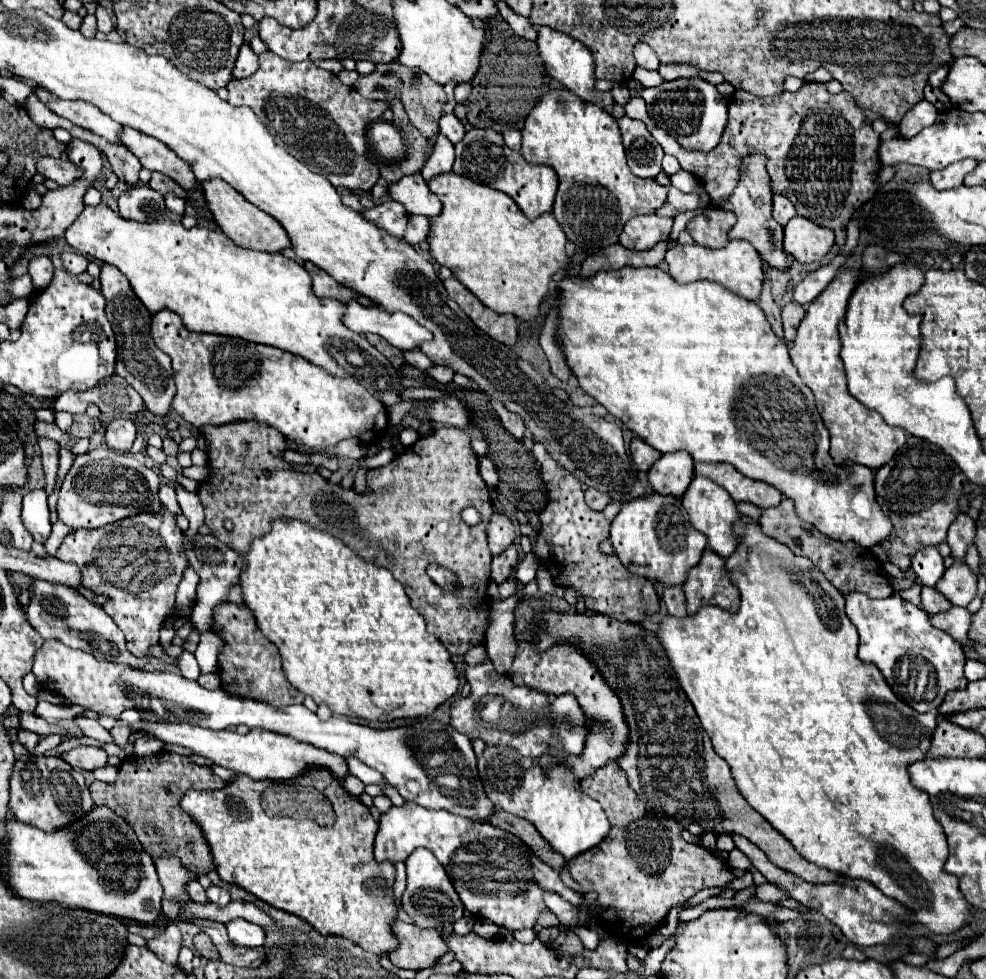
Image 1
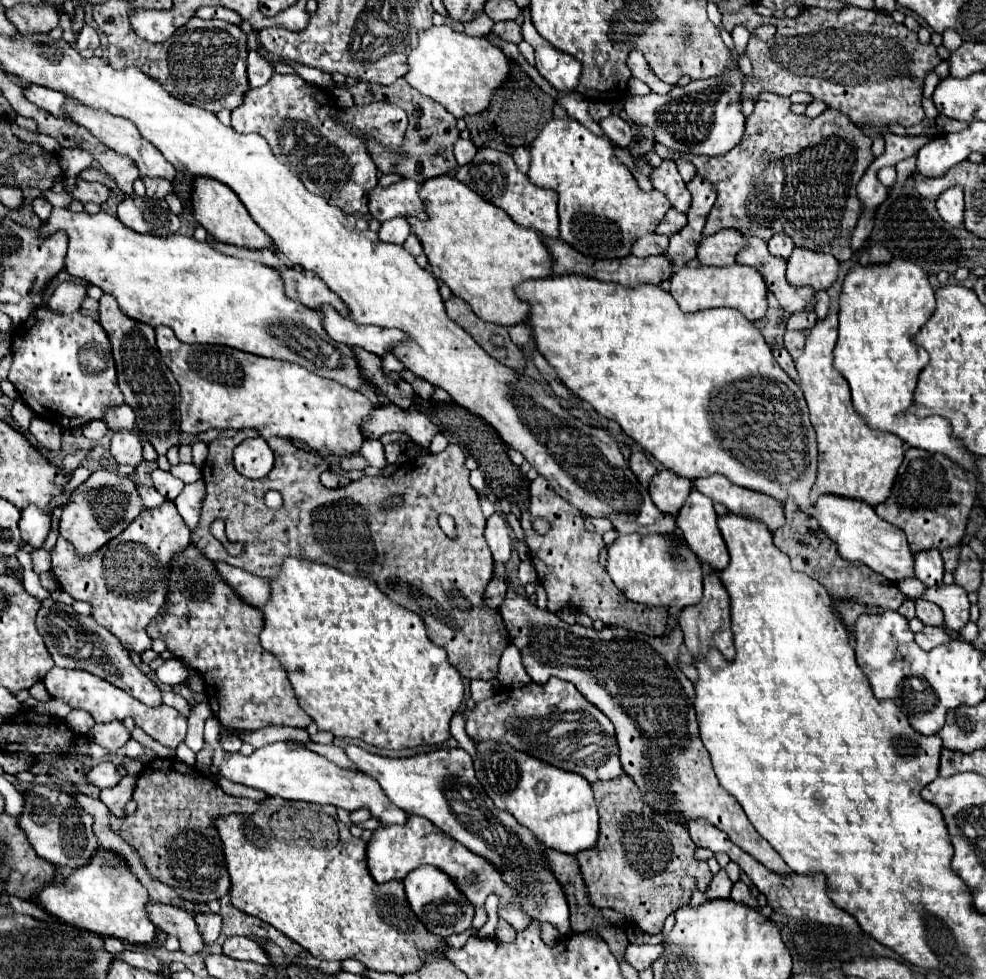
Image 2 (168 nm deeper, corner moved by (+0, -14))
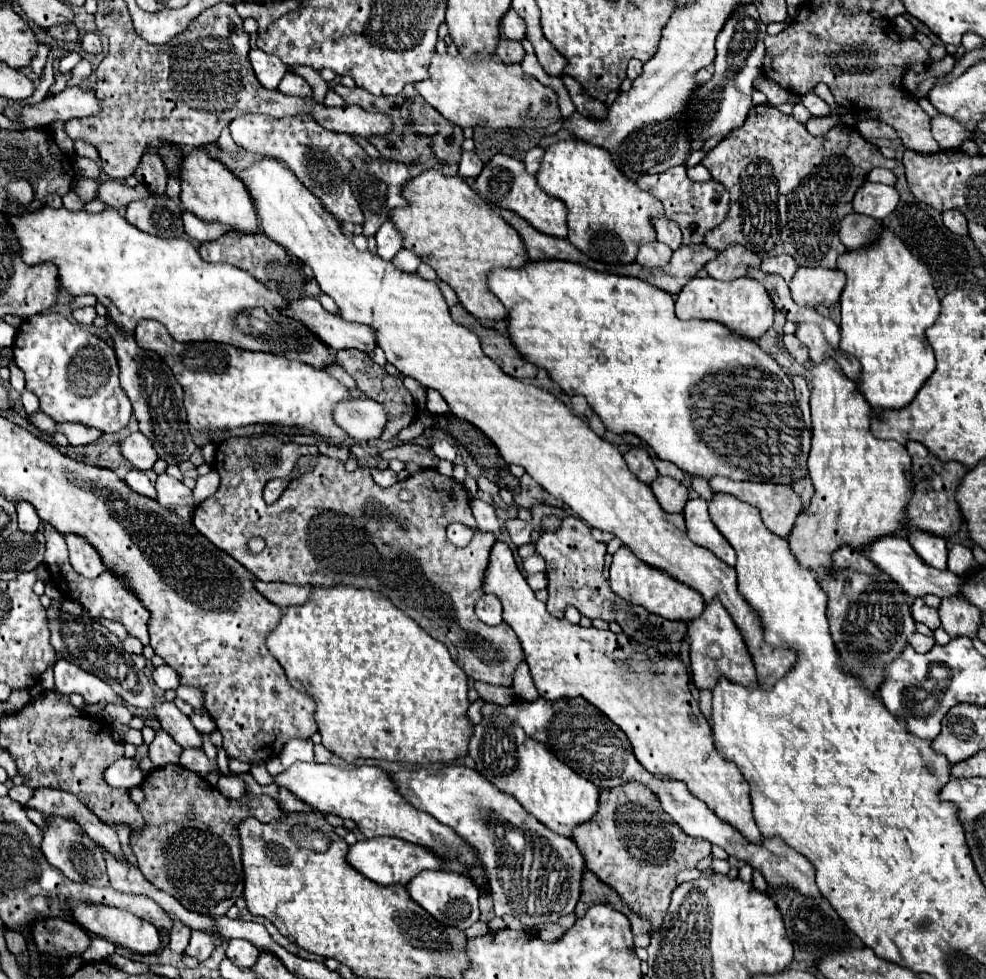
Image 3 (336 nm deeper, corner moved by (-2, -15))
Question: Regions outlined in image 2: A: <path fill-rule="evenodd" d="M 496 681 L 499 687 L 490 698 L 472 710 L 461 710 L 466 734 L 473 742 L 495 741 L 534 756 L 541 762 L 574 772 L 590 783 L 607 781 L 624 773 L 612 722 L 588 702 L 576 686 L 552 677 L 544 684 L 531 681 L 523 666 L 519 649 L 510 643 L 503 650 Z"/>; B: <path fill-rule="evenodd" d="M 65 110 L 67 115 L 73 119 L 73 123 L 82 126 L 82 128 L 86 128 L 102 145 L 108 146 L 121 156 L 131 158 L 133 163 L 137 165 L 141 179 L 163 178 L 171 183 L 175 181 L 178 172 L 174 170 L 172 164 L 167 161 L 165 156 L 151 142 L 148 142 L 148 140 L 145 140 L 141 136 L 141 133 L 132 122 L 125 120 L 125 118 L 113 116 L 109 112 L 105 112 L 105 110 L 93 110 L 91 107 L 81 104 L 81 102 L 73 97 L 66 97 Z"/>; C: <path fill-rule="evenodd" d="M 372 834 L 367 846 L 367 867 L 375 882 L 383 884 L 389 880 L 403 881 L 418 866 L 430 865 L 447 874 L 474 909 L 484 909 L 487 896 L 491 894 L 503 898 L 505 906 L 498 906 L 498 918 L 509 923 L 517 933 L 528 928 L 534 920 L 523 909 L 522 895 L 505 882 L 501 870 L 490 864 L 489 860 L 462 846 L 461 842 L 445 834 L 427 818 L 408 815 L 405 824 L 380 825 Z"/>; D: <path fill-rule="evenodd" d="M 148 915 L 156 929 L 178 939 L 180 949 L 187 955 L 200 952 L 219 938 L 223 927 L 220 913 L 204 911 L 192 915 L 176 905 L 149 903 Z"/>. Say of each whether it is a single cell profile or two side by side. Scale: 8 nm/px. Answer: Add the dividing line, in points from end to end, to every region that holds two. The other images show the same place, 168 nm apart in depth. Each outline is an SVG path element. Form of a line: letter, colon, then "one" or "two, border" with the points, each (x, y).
A: two, border (532, 681), (516, 688), (501, 687)
B: one
C: one
D: two, border (194, 915), (197, 929), (201, 934), (204, 944)

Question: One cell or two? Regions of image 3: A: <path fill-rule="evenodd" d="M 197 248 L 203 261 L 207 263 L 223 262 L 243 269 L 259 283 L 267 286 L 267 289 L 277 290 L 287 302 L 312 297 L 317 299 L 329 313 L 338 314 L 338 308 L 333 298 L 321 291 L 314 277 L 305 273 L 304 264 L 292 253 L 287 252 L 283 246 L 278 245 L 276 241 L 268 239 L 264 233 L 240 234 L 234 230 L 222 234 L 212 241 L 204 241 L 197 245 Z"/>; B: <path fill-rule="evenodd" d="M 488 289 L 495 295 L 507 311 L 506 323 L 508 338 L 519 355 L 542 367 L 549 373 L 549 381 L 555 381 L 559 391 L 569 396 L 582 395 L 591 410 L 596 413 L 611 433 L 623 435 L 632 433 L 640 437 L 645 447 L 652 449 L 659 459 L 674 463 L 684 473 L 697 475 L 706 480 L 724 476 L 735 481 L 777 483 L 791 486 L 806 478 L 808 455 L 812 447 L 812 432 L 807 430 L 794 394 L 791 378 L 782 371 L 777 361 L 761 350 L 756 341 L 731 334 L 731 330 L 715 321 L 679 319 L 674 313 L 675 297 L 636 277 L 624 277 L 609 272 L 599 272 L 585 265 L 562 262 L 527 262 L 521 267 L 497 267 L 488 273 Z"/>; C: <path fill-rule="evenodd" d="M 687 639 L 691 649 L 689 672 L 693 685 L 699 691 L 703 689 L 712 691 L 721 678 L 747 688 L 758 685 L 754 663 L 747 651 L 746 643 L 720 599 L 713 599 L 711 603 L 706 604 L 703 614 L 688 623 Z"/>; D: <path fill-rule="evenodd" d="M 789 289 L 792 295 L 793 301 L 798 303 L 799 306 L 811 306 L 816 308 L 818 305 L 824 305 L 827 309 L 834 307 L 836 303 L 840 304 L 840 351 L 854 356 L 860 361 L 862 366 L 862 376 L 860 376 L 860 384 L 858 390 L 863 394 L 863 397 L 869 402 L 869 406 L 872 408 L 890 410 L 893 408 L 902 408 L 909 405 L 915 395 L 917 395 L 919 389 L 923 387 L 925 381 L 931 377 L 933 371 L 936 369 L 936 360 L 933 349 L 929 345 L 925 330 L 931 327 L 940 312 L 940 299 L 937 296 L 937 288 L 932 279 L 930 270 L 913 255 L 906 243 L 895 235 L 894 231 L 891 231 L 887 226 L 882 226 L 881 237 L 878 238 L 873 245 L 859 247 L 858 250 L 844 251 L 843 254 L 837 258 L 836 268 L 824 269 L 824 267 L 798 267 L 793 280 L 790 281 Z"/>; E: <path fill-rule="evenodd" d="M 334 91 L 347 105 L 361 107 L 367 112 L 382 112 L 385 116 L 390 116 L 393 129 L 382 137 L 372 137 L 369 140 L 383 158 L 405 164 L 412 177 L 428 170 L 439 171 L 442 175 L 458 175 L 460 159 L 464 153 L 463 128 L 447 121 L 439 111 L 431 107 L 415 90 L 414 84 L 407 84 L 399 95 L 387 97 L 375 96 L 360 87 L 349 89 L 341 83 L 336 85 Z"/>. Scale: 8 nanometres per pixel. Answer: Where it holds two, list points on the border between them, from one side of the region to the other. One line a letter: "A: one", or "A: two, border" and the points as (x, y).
A: one
B: one
C: one
D: two, border (836, 269), (845, 276), (845, 284), (840, 292), (838, 302)
E: one

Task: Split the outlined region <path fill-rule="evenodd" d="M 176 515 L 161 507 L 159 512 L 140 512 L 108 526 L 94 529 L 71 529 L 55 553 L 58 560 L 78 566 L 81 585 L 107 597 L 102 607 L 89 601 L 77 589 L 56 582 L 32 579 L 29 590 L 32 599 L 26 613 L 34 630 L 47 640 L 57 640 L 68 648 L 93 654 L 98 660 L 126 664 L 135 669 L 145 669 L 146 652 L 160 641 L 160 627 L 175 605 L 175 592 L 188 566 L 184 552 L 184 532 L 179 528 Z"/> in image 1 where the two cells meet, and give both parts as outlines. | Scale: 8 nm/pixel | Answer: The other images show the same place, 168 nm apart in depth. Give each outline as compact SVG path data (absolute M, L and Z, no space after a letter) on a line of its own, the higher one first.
M161 507L159 512L140 512L102 528L71 529L55 553L58 560L78 566L83 587L107 597L103 610L123 632L129 652L137 657L146 656L149 648L159 643L160 627L175 605L175 592L188 566L184 552L185 535L176 517Z
M32 579L29 590L32 599L26 613L34 630L47 640L57 640L68 648L93 654L98 660L116 664L126 664L135 669L145 669L148 663L145 656L137 657L127 649L126 639L121 629L115 625L103 607L89 601L77 589L56 582Z

